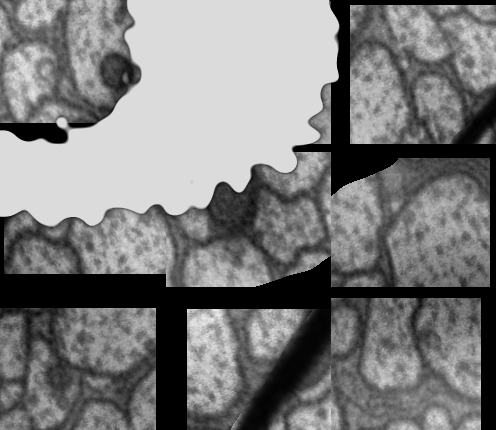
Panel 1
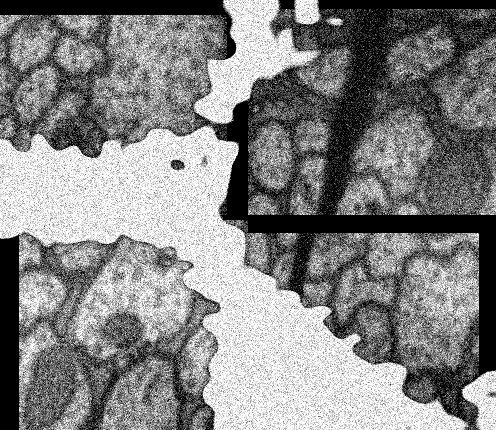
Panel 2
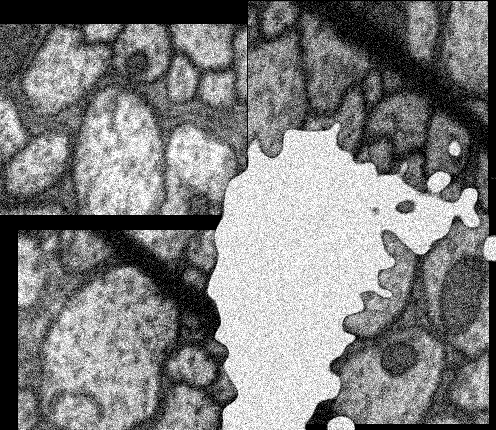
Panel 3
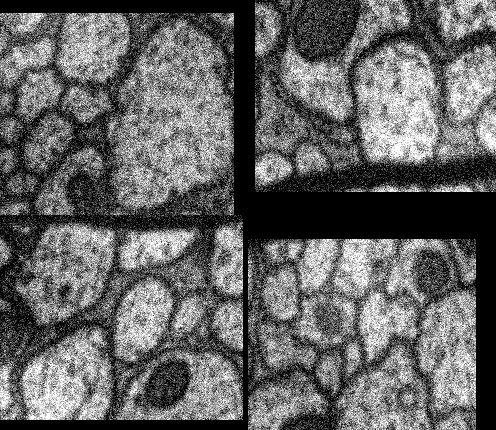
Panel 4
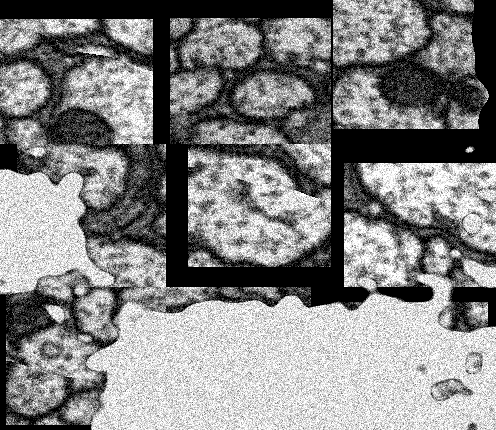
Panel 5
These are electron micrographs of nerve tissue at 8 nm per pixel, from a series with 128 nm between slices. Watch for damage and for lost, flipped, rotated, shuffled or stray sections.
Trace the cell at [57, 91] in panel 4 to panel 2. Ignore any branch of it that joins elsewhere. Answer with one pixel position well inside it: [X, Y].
[31, 46]

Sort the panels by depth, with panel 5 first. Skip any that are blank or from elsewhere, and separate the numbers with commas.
5, 1, 3, 2, 4

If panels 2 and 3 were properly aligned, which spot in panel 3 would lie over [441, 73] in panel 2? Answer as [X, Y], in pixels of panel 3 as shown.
[22, 141]

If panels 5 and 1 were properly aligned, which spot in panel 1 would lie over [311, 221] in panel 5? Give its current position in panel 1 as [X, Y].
[471, 367]

